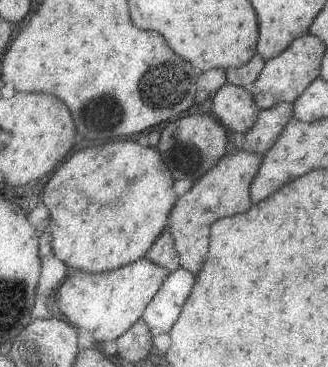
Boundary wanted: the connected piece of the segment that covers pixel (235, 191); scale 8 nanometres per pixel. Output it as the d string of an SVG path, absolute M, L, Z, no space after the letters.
M242 148L228 153L216 168L199 178L191 189L178 197L171 212L171 233L175 238L181 266L198 275L211 251L212 225L224 217L248 212L253 205L251 186L263 166L265 155Z

